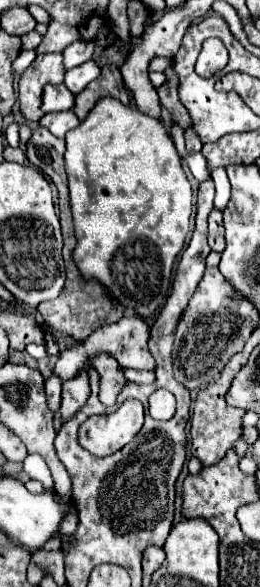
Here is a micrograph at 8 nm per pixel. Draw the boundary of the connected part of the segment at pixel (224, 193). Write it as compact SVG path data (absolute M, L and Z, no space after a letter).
M214 169L212 171L212 181L216 185L216 201L214 201L214 207L216 209L224 209L228 199L230 199L230 181L226 177L226 171L224 169Z

